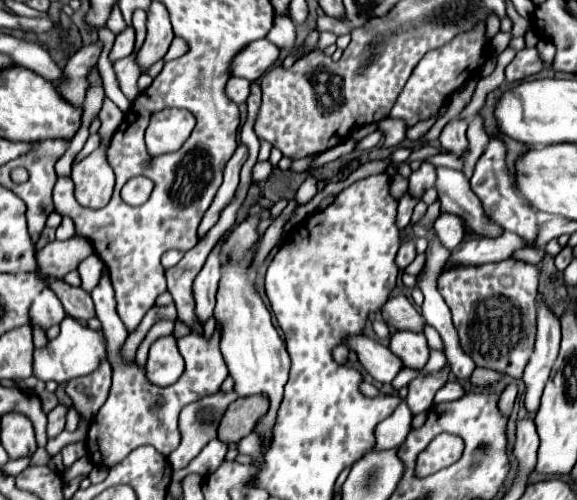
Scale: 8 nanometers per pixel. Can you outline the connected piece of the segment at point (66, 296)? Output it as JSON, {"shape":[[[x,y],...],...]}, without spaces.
{"shape":[[[45,277],[45,281],[47,281],[47,287],[55,291],[55,295],[63,303],[63,309],[69,317],[73,317],[77,321],[87,321],[87,319],[95,317],[93,301],[87,291],[83,291],[81,287],[73,287],[73,285],[65,283],[63,279],[55,279],[55,277]]]}

